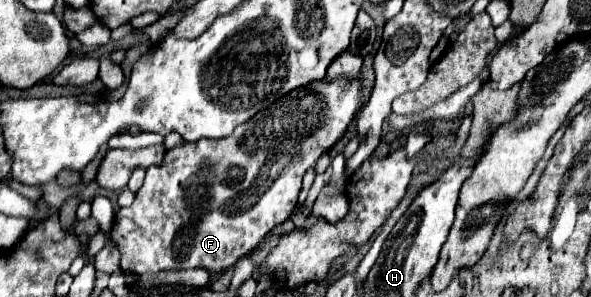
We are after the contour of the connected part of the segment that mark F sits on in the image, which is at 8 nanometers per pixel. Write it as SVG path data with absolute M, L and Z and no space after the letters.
M336 78L336 80L318 80L306 86L300 86L292 92L288 92L284 98L276 100L272 106L260 110L254 118L250 118L248 122L244 122L242 126L238 126L230 136L224 136L220 140L198 140L198 142L184 142L182 146L176 146L172 150L166 152L164 162L160 166L150 166L146 170L146 178L142 188L136 192L134 202L128 208L120 208L112 226L112 240L118 244L118 250L122 254L122 270L130 270L136 274L152 274L158 270L186 270L186 268L208 268L212 274L216 272L224 272L228 268L234 266L234 262L238 258L242 258L244 254L248 254L252 248L256 248L260 244L260 240L278 224L282 224L292 210L296 208L298 202L298 190L302 186L302 176L306 174L306 170L322 156L326 154L346 132L348 124L352 122L352 118L356 116L358 108L360 108L360 100L362 100L362 82L360 78Z

